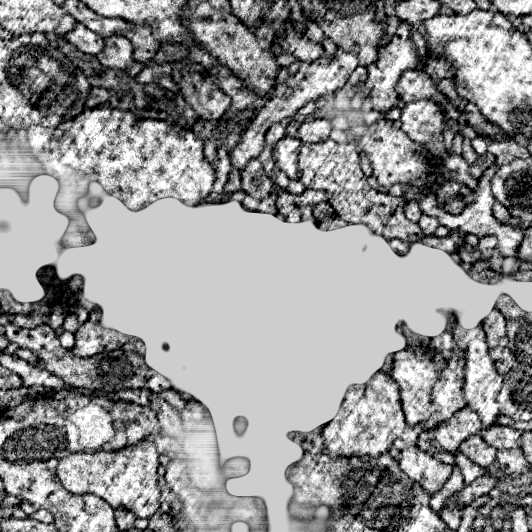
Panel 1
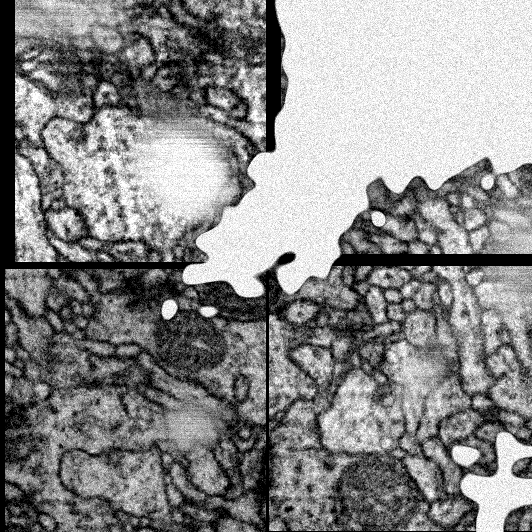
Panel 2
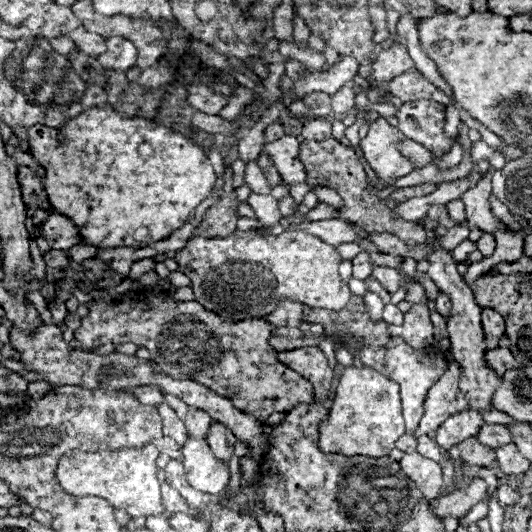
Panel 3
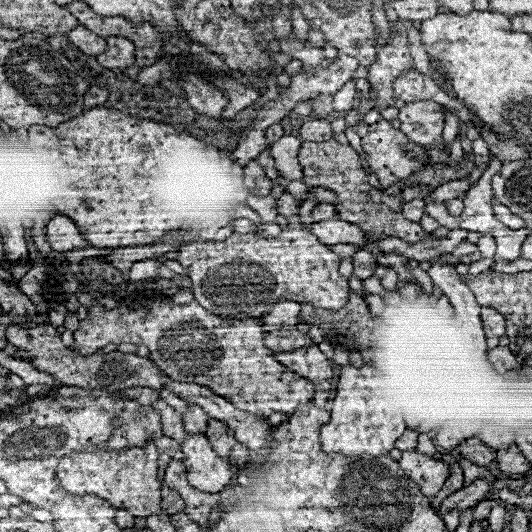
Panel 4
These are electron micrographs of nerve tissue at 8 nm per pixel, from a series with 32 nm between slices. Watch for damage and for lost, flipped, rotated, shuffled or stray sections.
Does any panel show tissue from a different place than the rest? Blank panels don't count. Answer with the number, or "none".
none

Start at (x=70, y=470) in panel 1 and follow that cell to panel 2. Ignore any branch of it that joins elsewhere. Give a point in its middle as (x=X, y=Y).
(x=134, y=483)

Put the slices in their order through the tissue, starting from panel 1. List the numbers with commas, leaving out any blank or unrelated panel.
1, 4, 3, 2

